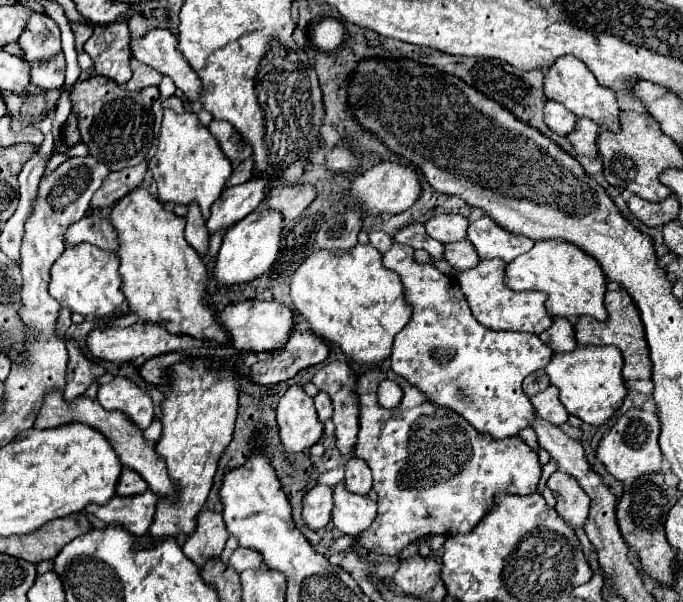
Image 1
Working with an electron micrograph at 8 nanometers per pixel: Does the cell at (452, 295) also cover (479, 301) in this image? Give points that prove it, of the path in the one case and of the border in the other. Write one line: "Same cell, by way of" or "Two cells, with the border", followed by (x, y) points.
Two cells, with the border (456, 277), (467, 303), (470, 305), (474, 318), (480, 324), (497, 331), (529, 332), (539, 335)

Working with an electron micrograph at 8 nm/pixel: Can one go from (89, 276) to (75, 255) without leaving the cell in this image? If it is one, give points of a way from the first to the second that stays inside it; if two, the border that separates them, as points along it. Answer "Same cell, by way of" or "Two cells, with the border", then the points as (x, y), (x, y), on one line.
Same cell, by way of (78, 279)

